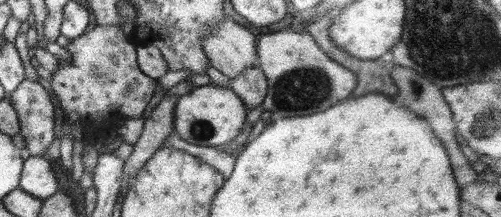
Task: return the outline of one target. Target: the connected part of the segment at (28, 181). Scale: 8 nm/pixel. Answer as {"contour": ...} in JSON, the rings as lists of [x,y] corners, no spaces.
{"contour":[[[25,155],[19,188],[34,198],[46,199],[61,189],[50,161],[40,156]]]}

